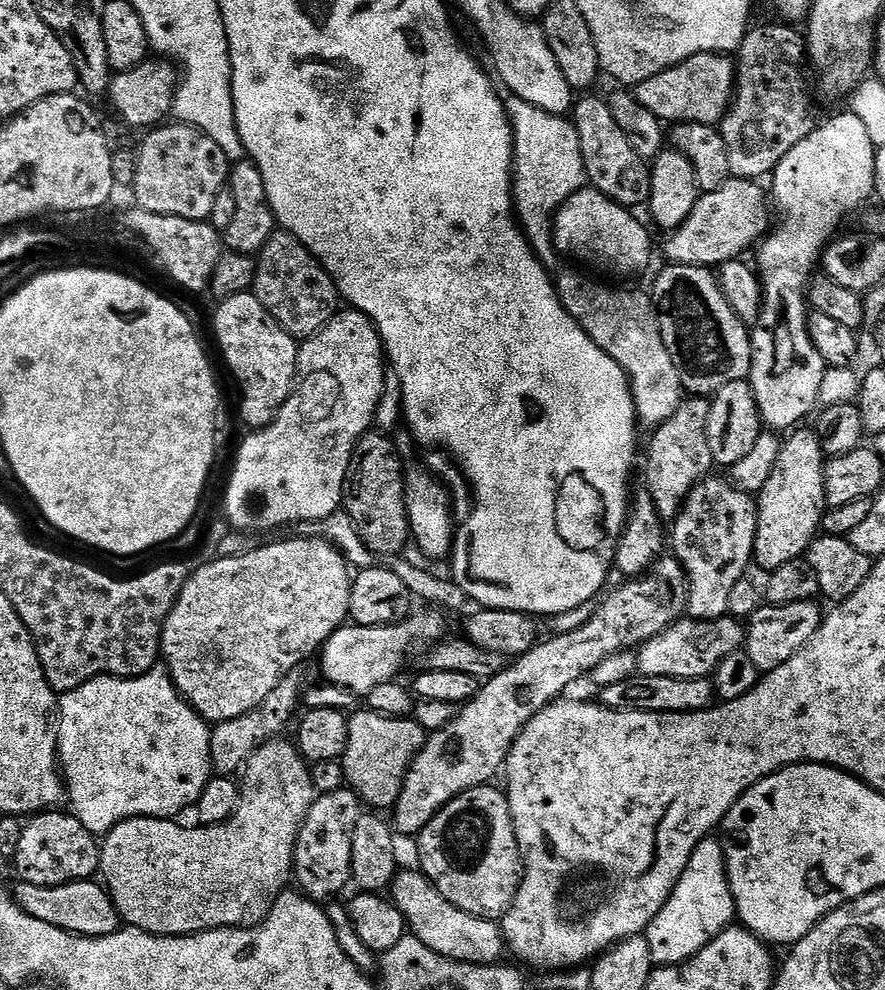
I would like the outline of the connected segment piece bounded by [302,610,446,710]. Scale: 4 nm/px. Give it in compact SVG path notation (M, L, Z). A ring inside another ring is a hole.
M440 610L426 611L430 612L417 611L409 615L407 620L381 628L367 628L354 623L339 628L318 653L320 684L314 685L308 693L303 693L303 703L308 708L352 710L359 705L356 704L359 700L360 703L367 701L368 695L378 686L393 683L404 668L408 652L414 651L419 644L431 646L445 639L445 613Z

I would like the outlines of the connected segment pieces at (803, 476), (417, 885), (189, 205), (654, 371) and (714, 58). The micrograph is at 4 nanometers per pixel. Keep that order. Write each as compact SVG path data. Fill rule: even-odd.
M811 427L793 431L789 440L780 445L778 462L756 500L756 541L754 564L767 572L786 566L786 562L801 559L816 539L828 508L824 466L826 457L820 439Z
M397 871L392 879L390 899L402 914L407 931L430 946L432 954L442 954L447 960L456 960L460 964L499 964L505 959L501 925L496 920L466 914L466 910L458 910L458 906L446 902L423 872Z
M168 122L163 126L157 126L145 136L148 137L141 142L136 152L136 173L130 189L131 195L136 195L135 207L163 216L211 221L214 201L217 200L218 194L226 190L230 175L230 161L226 158L226 154L222 154L222 146L218 146L214 138L202 134L202 130L179 122Z
M580 272L562 273L555 285L565 310L628 376L639 423L659 426L666 422L680 404L682 385L674 358L670 358L670 350L666 350L666 342L662 342L660 321L656 318L651 295L647 291L635 292L632 288L611 288Z
M719 52L694 54L673 68L662 70L662 74L654 74L654 78L646 78L646 82L635 85L634 95L650 114L657 116L661 122L673 124L710 124L719 125L728 108L732 104L732 94L736 90L736 62L731 55Z

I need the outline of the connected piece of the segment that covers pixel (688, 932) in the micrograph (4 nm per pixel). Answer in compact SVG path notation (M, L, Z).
M715 839L698 842L670 898L650 922L646 935L653 965L685 964L736 920L736 904L728 889L724 846L719 839Z

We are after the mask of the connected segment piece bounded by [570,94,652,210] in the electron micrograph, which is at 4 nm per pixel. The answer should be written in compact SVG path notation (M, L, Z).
M592 94L581 95L584 97L575 101L570 113L570 119L578 130L578 142L582 146L582 158L588 171L588 184L606 194L606 198L621 204L623 208L639 209L639 204L640 207L647 205L650 198L652 169L649 161L640 157L634 146L630 146L630 138L622 134L607 99L603 95L588 95Z

